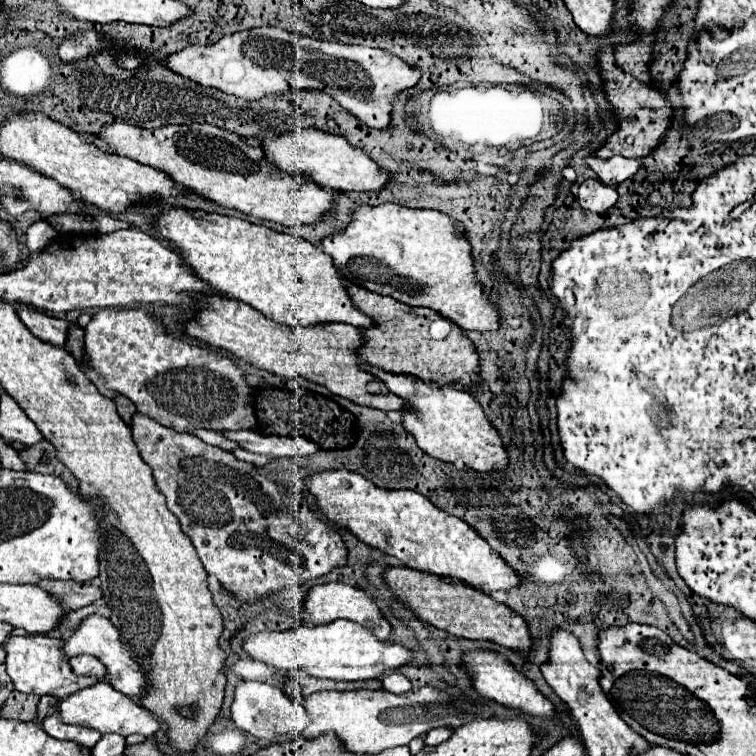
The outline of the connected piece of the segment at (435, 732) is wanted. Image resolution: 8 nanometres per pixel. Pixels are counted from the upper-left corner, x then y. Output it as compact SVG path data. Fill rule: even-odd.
M435 727L435 729L431 729L431 731L427 733L425 743L427 743L427 745L439 745L439 743L447 741L447 737L451 735L451 731L453 731L453 727Z

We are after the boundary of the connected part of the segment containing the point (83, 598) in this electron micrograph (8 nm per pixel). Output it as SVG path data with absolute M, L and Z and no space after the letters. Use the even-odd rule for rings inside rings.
M41 581L39 583L41 589L45 589L49 595L61 599L65 611L73 611L73 609L81 609L85 605L89 605L91 601L101 597L101 589L93 587L89 583L75 583L75 581Z

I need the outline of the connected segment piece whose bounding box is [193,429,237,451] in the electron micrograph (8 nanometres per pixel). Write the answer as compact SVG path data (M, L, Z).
M197 429L197 431L193 431L193 435L199 437L199 439L203 439L205 443L215 445L215 447L225 449L225 451L231 451L231 449L237 447L237 443L233 443L233 441L225 439L221 433L215 433L215 431L209 431L209 429Z

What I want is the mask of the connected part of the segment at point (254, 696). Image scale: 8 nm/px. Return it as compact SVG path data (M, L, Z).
M239 681L235 687L235 697L231 705L231 719L237 729L247 731L259 739L277 741L279 735L297 735L309 723L305 709L293 701L289 701L277 685L261 683L261 681Z

